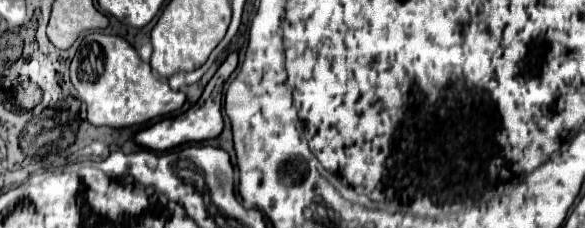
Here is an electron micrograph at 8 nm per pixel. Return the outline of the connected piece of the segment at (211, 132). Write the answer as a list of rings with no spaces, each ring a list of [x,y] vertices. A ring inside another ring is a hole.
[[[237,52],[229,54],[229,58],[219,66],[219,70],[215,72],[215,76],[211,78],[211,82],[207,84],[203,96],[199,98],[199,102],[195,106],[191,106],[187,112],[183,114],[177,114],[177,116],[171,116],[171,118],[165,118],[165,120],[159,120],[143,130],[139,130],[135,136],[133,136],[133,142],[143,146],[143,148],[151,148],[155,152],[165,152],[165,150],[171,150],[179,144],[187,144],[187,142],[203,142],[203,140],[211,140],[211,138],[217,138],[223,130],[223,116],[221,116],[221,94],[217,94],[215,98],[211,98],[211,90],[215,84],[223,84],[231,74],[233,70],[237,68]]]

